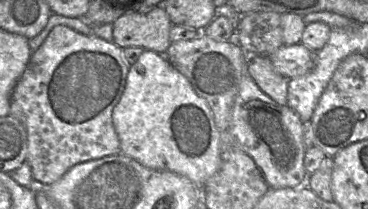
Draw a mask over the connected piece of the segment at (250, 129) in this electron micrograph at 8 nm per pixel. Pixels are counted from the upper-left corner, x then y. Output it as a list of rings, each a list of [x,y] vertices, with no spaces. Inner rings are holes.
[[[248,55],[246,56],[246,71],[240,79],[238,92],[234,100],[231,113],[230,132],[240,147],[252,158],[256,166],[260,169],[270,189],[306,186],[308,174],[303,165],[306,152],[303,141],[303,122],[300,120],[297,113],[288,105],[276,103],[272,98],[260,90],[247,73]]]

